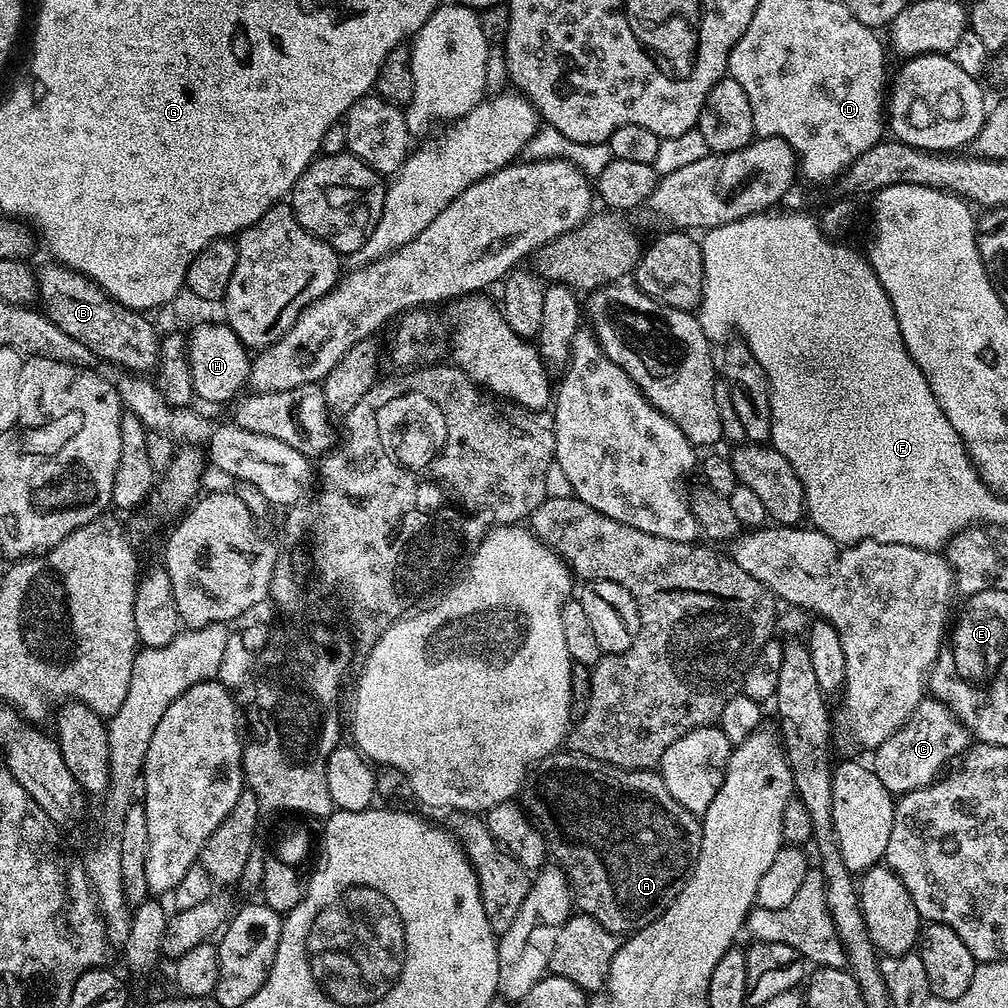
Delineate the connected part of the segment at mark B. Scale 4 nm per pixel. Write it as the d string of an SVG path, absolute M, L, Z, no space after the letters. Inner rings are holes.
M48 262L44 269L38 272L39 299L44 302L43 311L52 320L54 326L59 330L65 331L70 337L77 339L88 347L96 356L97 361L108 364L117 364L120 368L132 374L148 374L157 367L160 354L160 340L156 332L152 329L152 324L147 319L147 315L133 312L126 308L121 308L108 293L103 292L100 287L89 276L83 276L73 268L66 268L62 264Z

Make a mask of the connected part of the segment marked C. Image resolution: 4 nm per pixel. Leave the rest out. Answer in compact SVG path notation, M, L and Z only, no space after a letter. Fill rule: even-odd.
M925 698L912 711L908 721L874 750L873 756L876 757L870 760L870 767L888 792L913 792L933 784L953 761L968 751L969 747L970 733L959 718L941 700Z

